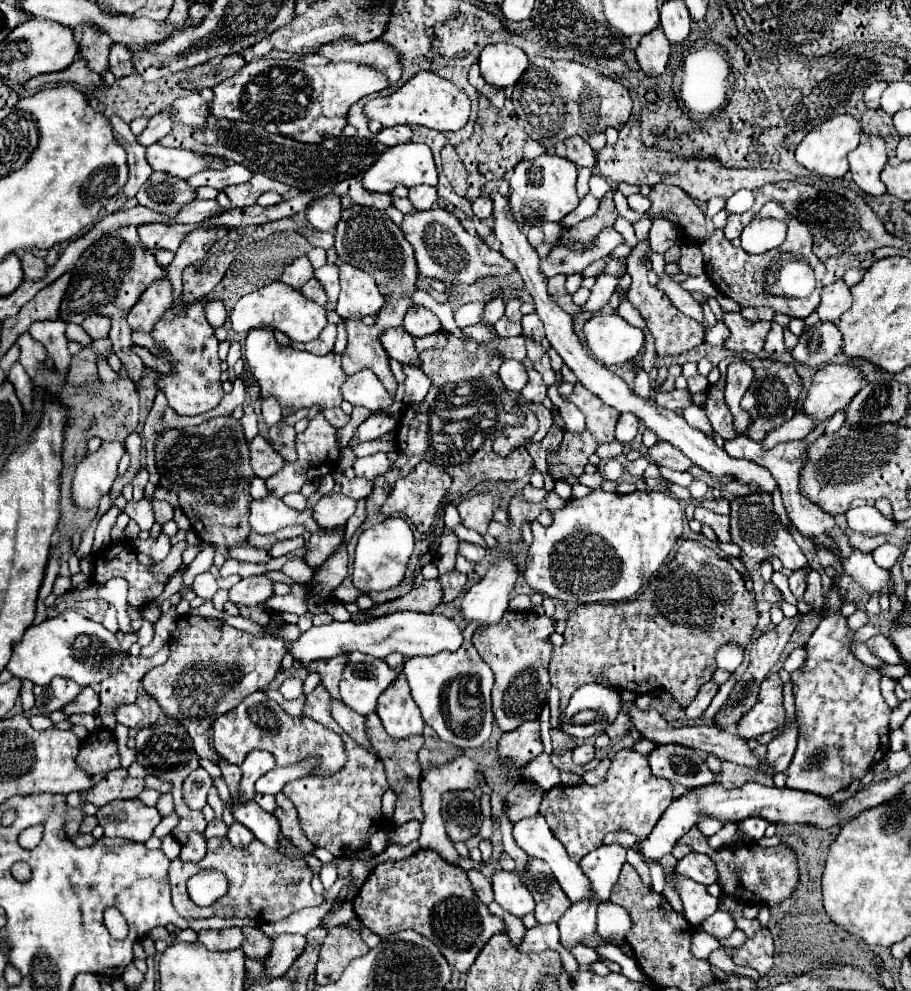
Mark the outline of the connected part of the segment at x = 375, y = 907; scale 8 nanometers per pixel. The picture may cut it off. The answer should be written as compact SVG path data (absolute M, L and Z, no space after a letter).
M420 849L408 859L376 865L352 903L356 917L372 933L382 939L404 929L428 935L428 939L440 947L446 961L462 973L470 969L476 955L492 935L504 933L504 921L496 919L496 915L476 899L466 871L444 861L430 849Z

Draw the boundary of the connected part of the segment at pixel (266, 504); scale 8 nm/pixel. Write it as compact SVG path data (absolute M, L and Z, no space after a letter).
M268 493L268 497L264 499L254 499L250 503L250 527L260 535L276 533L278 529L292 523L304 523L310 533L318 529L318 525L312 519L312 509L294 511L272 493Z

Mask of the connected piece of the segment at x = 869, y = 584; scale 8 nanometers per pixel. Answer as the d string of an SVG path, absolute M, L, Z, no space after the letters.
M858 549L852 551L848 559L840 559L844 573L852 575L862 589L866 589L870 595L890 595L890 583L888 583L888 571L878 567L872 559L872 555L866 555Z

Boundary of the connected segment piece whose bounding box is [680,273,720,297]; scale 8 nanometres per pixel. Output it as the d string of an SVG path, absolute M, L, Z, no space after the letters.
M706 273L699 277L688 278L686 281L680 283L680 286L690 292L702 292L708 297L717 297L720 293Z

